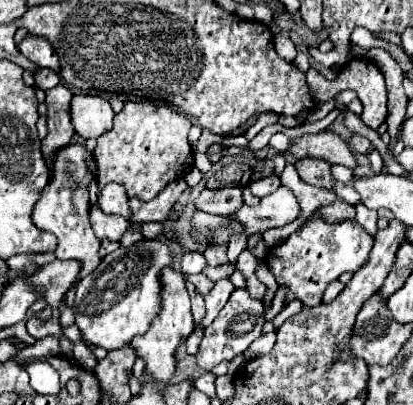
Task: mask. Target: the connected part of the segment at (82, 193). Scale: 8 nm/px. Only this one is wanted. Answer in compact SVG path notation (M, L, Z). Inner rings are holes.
M71 143L65 145L65 149L57 151L57 157L53 161L51 167L51 177L49 183L43 187L43 193L39 195L39 201L33 207L33 223L43 229L49 231L57 237L59 245L55 255L59 259L79 259L83 263L79 277L85 277L87 273L91 273L101 257L99 257L99 239L93 235L91 223L89 223L89 211L91 211L91 203L89 203L89 183L95 179L93 171L87 167L87 147L81 143Z

